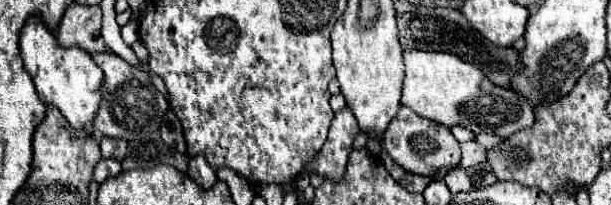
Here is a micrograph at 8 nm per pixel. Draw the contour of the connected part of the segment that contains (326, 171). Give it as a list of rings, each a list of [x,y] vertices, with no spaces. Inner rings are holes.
[[[348,108],[336,112],[328,130],[326,144],[320,148],[314,160],[306,164],[306,172],[316,172],[324,180],[340,182],[346,172],[348,154],[352,152],[352,142],[358,132],[358,122]]]

